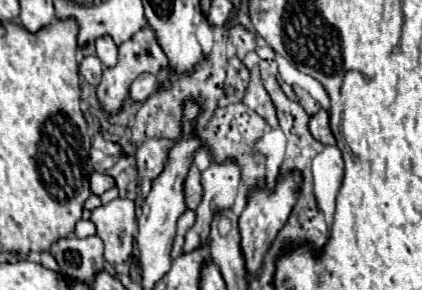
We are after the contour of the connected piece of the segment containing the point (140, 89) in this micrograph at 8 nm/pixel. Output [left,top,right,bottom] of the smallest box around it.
[129,73,157,101]

